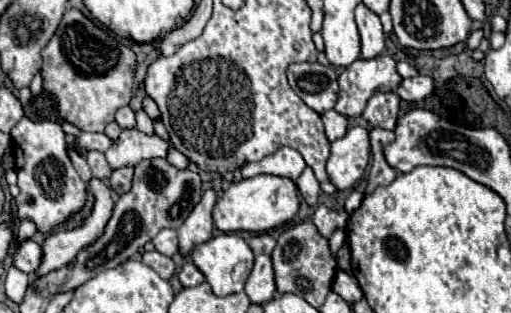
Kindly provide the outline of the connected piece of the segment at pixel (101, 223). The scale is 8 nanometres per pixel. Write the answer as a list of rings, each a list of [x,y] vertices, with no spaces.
[[[92,178],[88,186],[90,186],[90,190],[92,190],[92,194],[94,194],[94,206],[92,206],[90,216],[88,216],[78,228],[74,228],[74,230],[58,230],[58,232],[50,232],[50,234],[44,236],[44,242],[42,242],[42,264],[40,264],[40,268],[36,270],[36,276],[46,276],[46,274],[52,272],[52,270],[60,270],[60,268],[72,264],[72,260],[76,260],[76,256],[78,256],[84,248],[92,246],[92,244],[104,234],[104,228],[106,228],[106,224],[108,224],[108,220],[110,220],[110,216],[112,216],[112,208],[114,208],[112,192],[110,192],[110,188],[108,188],[102,180],[98,180],[98,178]]]

